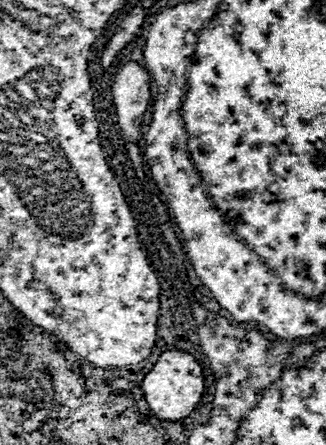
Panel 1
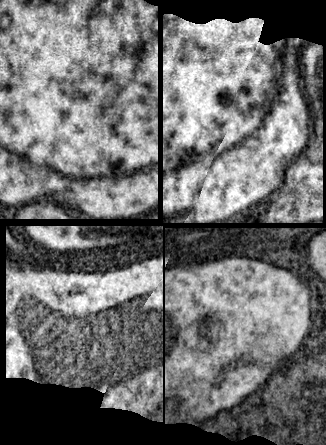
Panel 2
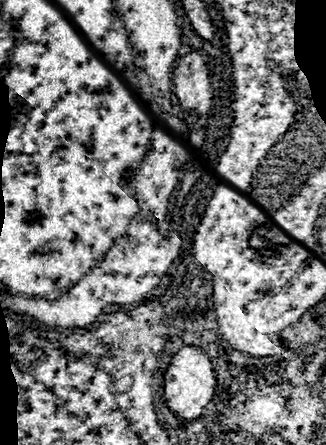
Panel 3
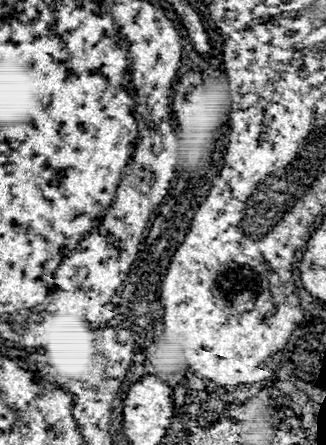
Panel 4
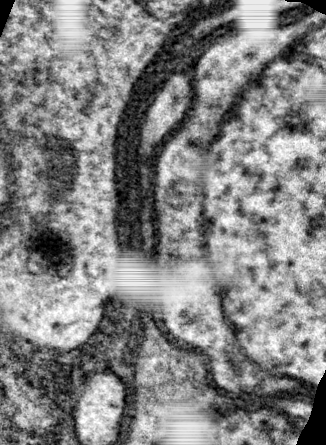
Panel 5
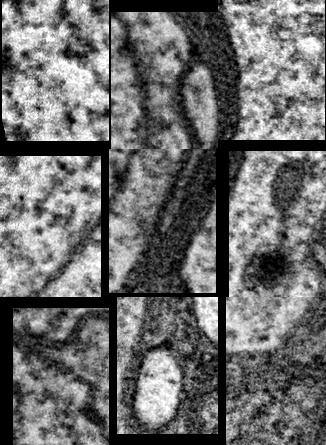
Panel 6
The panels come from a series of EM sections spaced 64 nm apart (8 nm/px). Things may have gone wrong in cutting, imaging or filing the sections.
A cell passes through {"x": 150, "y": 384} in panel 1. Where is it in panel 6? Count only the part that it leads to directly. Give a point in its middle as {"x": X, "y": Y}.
{"x": 157, "y": 392}

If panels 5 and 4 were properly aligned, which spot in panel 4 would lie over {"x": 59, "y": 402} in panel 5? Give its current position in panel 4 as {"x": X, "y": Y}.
{"x": 184, "y": 426}

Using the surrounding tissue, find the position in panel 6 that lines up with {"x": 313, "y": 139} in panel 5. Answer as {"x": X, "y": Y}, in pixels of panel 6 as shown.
{"x": 55, "y": 57}

